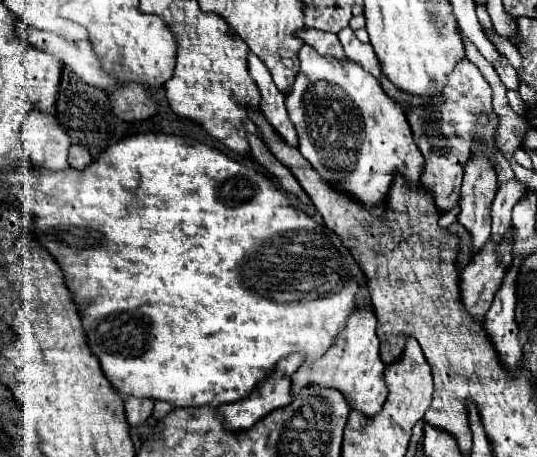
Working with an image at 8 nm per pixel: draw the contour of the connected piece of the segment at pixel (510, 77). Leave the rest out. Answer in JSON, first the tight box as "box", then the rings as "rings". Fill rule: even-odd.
{"box":[494,56,518,90],"rings":[[[502,56],[498,62],[494,62],[494,70],[498,72],[500,80],[504,82],[506,88],[512,88],[512,90],[518,90],[518,78],[516,78],[516,70],[512,68],[512,64]]]}

